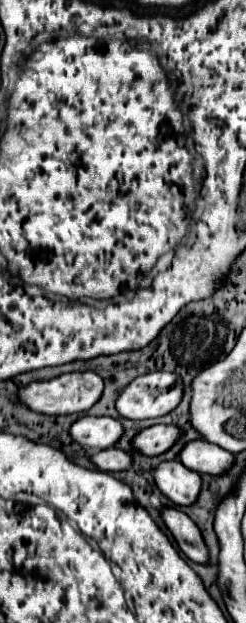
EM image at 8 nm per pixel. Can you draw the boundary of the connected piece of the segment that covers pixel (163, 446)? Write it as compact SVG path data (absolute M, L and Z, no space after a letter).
M157 424L135 436L133 448L143 452L145 456L159 456L167 452L181 438L181 434L183 430L175 424Z

